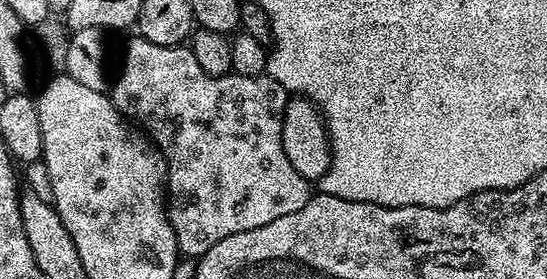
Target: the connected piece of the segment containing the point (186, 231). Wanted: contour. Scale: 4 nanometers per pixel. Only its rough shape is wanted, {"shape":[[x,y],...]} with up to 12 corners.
{"shape":[[139,34],[112,105],[164,153],[179,255],[294,214],[290,93]]}

